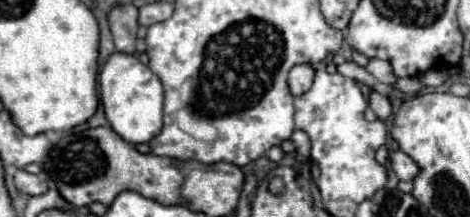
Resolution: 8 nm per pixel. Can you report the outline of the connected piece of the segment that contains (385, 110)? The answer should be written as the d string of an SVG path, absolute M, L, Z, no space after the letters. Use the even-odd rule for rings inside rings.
M371 93L371 97L369 97L369 107L377 113L377 117L381 119L381 121L387 121L387 117L393 113L393 107L391 107L391 103L389 103L389 99L387 97L383 97L383 95L379 95L379 93Z

